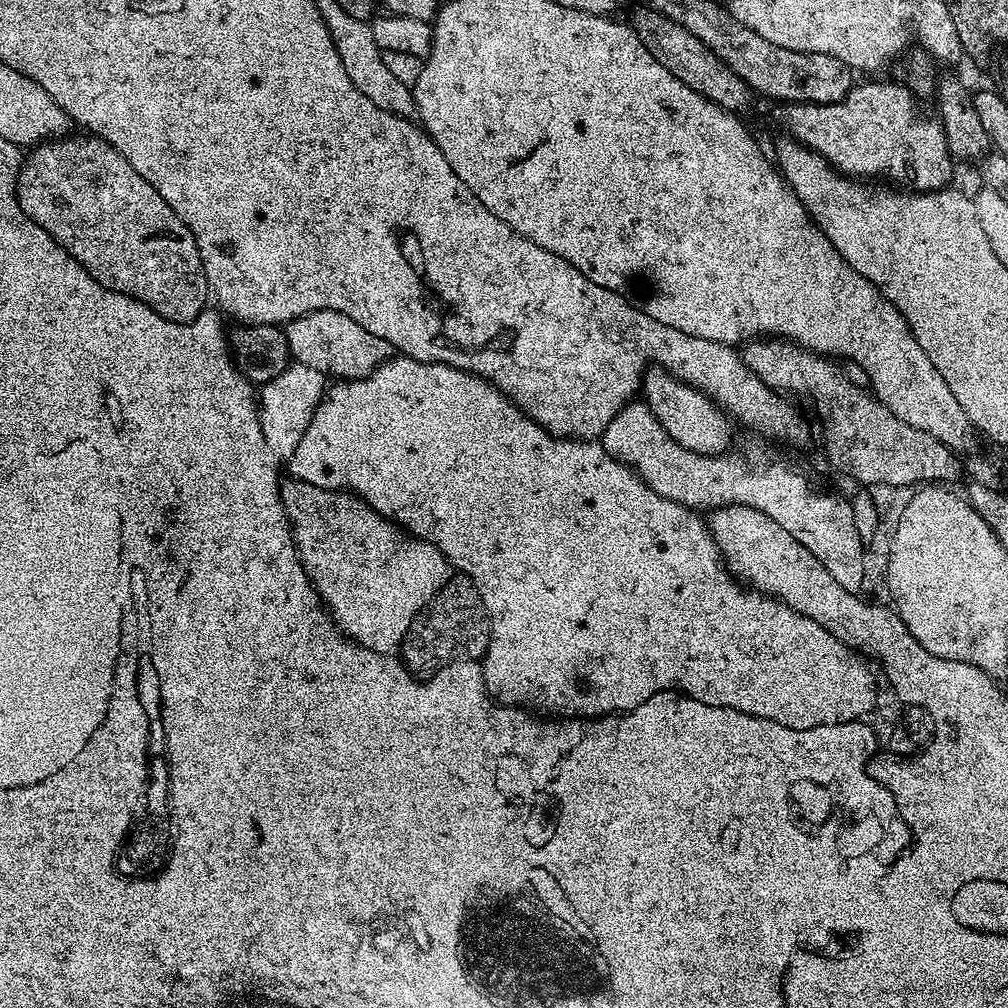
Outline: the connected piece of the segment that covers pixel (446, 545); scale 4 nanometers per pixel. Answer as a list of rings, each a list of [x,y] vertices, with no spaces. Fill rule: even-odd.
[[[396,354],[386,363],[377,366],[369,376],[365,376],[362,380],[339,381],[338,392],[331,387],[325,391],[322,402],[318,406],[318,410],[314,410],[314,418],[310,418],[310,426],[306,426],[306,434],[302,434],[302,442],[298,442],[298,446],[294,446],[294,454],[287,457],[286,472],[291,479],[310,482],[310,486],[314,486],[315,488],[343,490],[345,492],[351,492],[353,496],[360,497],[360,499],[365,500],[375,512],[381,513],[387,520],[399,524],[405,532],[411,532],[413,536],[418,536],[420,539],[427,540],[428,543],[433,544],[433,546],[447,558],[449,564],[452,565],[457,573],[465,572],[465,574],[469,576],[460,576],[460,574],[453,575],[452,579],[446,582],[446,586],[442,586],[442,590],[438,590],[438,594],[432,598],[432,603],[429,604],[427,608],[423,608],[422,611],[416,615],[414,622],[410,626],[410,630],[404,635],[404,641],[400,644],[398,649],[398,656],[399,659],[403,660],[404,667],[410,669],[410,679],[408,679],[408,684],[380,684],[380,662],[378,662],[378,654],[380,652],[362,646],[356,640],[351,640],[350,637],[344,635],[344,633],[340,631],[339,625],[332,619],[332,615],[329,611],[325,614],[323,619],[303,619],[302,652],[300,654],[300,720],[297,724],[416,724],[416,720],[436,720],[436,716],[442,716],[446,711],[440,708],[440,704],[436,704],[436,676],[432,676],[432,671],[430,670],[436,665],[436,660],[450,660],[452,662],[452,656],[466,656],[469,660],[478,660],[478,654],[468,654],[468,648],[470,648],[470,642],[476,640],[476,636],[480,636],[480,634],[484,636],[484,641],[488,644],[488,649],[484,655],[483,662],[486,664],[486,686],[490,688],[492,696],[495,697],[500,704],[505,706],[517,706],[516,704],[526,706],[529,704],[532,708],[541,708],[541,710],[544,711],[541,713],[559,714],[564,718],[604,718],[612,713],[623,714],[625,712],[632,712],[638,706],[642,706],[646,703],[646,694],[648,696],[661,695],[662,656],[664,656],[666,660],[678,664],[678,684],[687,684],[683,695],[694,698],[697,704],[709,704],[710,706],[727,708],[734,712],[745,712],[757,720],[773,720],[774,722],[778,722],[784,728],[810,730],[811,728],[837,726],[848,717],[856,716],[860,712],[863,712],[865,707],[867,707],[867,704],[871,704],[872,682],[869,678],[866,678],[864,665],[858,663],[856,656],[848,656],[846,646],[842,642],[838,642],[838,638],[834,638],[834,634],[830,634],[830,630],[822,630],[822,626],[818,626],[818,622],[814,622],[814,618],[806,618],[802,614],[798,614],[793,608],[786,606],[781,602],[781,600],[775,600],[773,596],[765,596],[753,590],[751,587],[745,586],[741,581],[737,580],[735,576],[731,575],[727,566],[724,565],[724,557],[721,556],[718,546],[714,542],[712,531],[709,530],[705,517],[701,515],[697,509],[687,508],[678,502],[670,502],[670,498],[662,498],[662,494],[650,490],[650,486],[646,486],[646,482],[637,472],[633,472],[627,464],[622,463],[620,460],[615,460],[610,454],[606,454],[604,445],[599,439],[561,438],[552,436],[542,426],[535,424],[529,416],[525,416],[522,409],[517,406],[515,402],[509,400],[508,397],[500,393],[491,382],[483,380],[480,376],[471,376],[466,370],[458,370],[454,366],[446,366],[445,364],[418,362],[409,356]],[[580,456],[592,458],[592,460],[596,460],[604,470],[612,470],[612,472],[616,472],[614,478],[616,478],[616,480],[620,482],[620,486],[624,488],[624,506],[630,506],[630,508],[636,508],[636,510],[638,510],[636,514],[640,514],[642,520],[650,526],[650,534],[656,534],[656,540],[674,538],[674,540],[676,540],[676,549],[678,550],[674,550],[674,554],[673,552],[664,552],[664,556],[660,556],[660,548],[656,548],[656,544],[652,544],[652,540],[648,540],[648,536],[644,536],[644,532],[632,532],[632,528],[624,528],[624,524],[604,524],[604,520],[596,520],[596,516],[608,516],[608,512],[604,512],[604,504],[592,504],[592,492],[600,492],[600,488],[592,488],[592,476],[596,476],[596,472],[592,472],[592,464],[588,464],[588,460],[580,460]],[[664,564],[672,564],[672,568],[674,568],[674,574],[668,576],[668,584],[660,584],[660,568],[664,568]],[[668,600],[672,600],[672,604],[676,604],[676,600],[680,600],[682,605],[681,608],[672,608],[672,616],[668,616],[668,612],[660,612],[660,608],[656,608],[656,620],[652,620],[652,608],[648,608],[648,604],[668,604]]]

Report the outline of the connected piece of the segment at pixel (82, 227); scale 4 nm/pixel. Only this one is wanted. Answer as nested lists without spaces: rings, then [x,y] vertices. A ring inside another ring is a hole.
[[[65,134],[59,138],[46,139],[36,144],[29,151],[32,152],[29,156],[27,153],[23,157],[20,173],[16,176],[16,197],[22,210],[35,224],[42,226],[42,230],[49,232],[103,288],[126,294],[146,306],[150,306],[150,310],[154,310],[162,318],[173,320],[176,324],[188,323],[189,320],[193,320],[194,317],[205,311],[207,304],[204,303],[210,300],[208,279],[204,273],[202,258],[198,254],[198,246],[194,242],[194,234],[190,234],[190,230],[182,222],[182,218],[178,218],[178,214],[174,214],[174,210],[168,205],[168,200],[162,198],[162,194],[158,194],[158,190],[154,190],[154,186],[150,186],[150,182],[146,182],[146,178],[142,178],[142,174],[138,174],[138,170],[134,166],[130,166],[130,162],[126,162],[126,158],[122,158],[122,154],[118,150],[114,150],[114,146],[106,143],[103,136],[80,135],[84,136]]]

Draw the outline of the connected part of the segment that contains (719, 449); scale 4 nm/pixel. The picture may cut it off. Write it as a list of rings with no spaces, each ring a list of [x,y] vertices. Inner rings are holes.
[[[649,367],[642,377],[642,400],[654,414],[654,418],[658,418],[666,434],[670,434],[674,442],[678,442],[678,446],[686,446],[686,450],[694,450],[694,454],[707,456],[723,456],[729,451],[733,421],[708,395],[699,392],[685,380],[671,376],[662,367]]]

